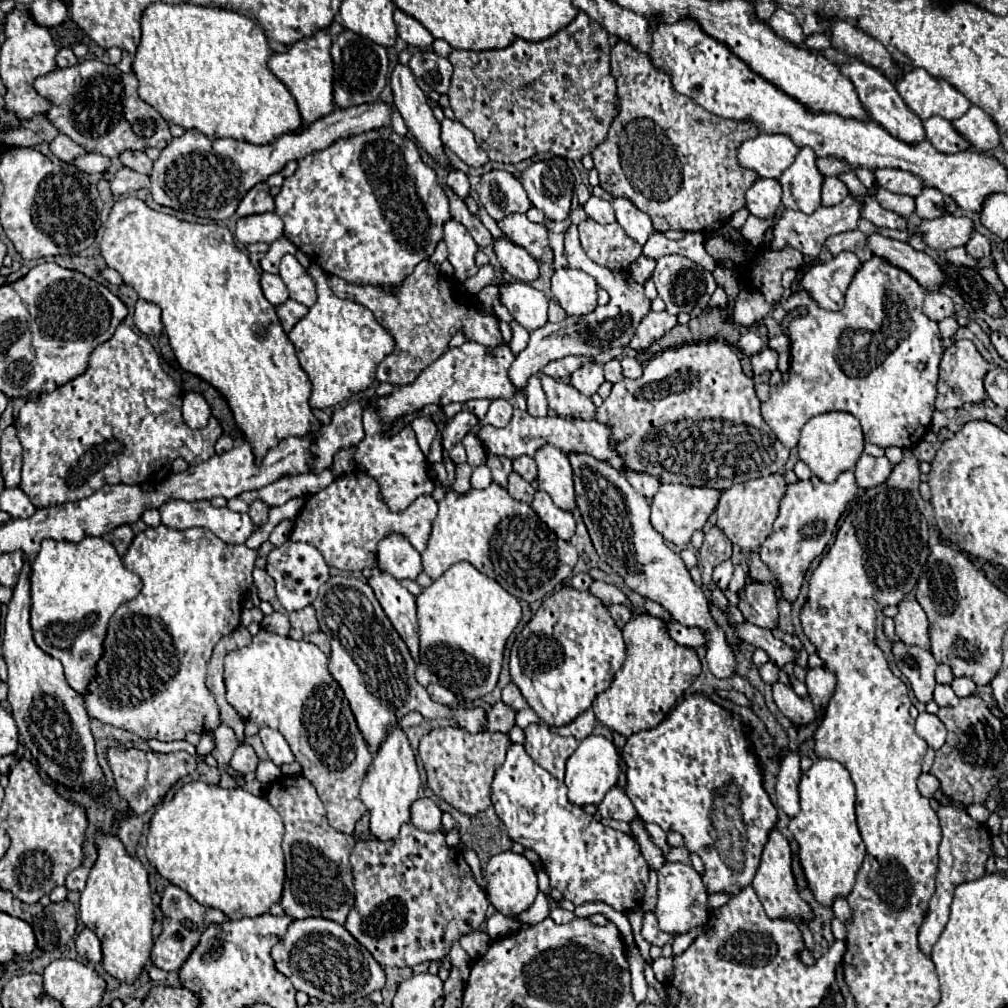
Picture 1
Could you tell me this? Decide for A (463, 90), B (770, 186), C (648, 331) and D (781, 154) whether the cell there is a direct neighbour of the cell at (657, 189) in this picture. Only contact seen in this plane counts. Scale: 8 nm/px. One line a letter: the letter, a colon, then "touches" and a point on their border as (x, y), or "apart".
A: touches (615, 102)
B: touches (748, 189)
C: apart
D: touches (738, 158)

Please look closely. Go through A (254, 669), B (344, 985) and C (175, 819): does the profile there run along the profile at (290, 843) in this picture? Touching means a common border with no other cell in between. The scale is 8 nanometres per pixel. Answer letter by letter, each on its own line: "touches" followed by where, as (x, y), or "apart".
A: touches (324, 807)
B: touches (320, 916)
C: touches (281, 843)

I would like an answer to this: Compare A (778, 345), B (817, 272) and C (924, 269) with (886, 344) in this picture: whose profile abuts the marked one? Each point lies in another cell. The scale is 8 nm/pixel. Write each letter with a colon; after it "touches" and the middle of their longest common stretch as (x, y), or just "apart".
A: touches (788, 339)
B: touches (844, 298)
C: touches (901, 268)

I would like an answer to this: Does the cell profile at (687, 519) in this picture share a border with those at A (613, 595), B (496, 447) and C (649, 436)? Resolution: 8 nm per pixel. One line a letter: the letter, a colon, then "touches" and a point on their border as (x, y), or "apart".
A: apart
B: touches (657, 491)
C: touches (692, 485)

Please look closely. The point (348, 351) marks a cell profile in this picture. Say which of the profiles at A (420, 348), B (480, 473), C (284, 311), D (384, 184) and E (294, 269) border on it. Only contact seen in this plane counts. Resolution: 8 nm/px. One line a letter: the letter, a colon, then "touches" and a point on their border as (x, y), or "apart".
A: touches (372, 315)
B: apart
C: touches (299, 319)
D: touches (320, 267)
E: touches (315, 287)

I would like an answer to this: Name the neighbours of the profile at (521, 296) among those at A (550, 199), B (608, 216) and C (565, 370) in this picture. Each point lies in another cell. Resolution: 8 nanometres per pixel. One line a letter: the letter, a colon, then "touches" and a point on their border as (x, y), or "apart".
A: apart
B: apart
C: apart

